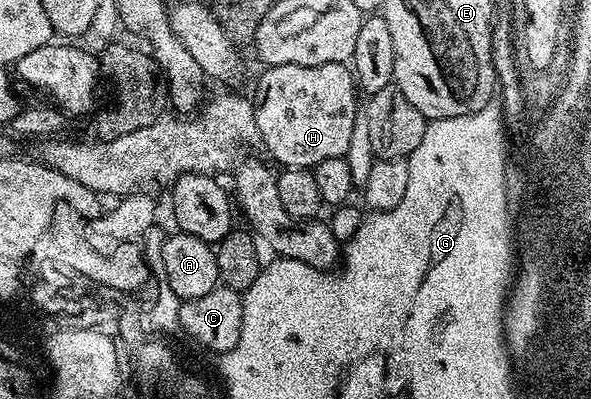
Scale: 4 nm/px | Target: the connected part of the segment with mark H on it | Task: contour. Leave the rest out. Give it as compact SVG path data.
M342 62L321 66L282 64L263 71L254 97L256 134L284 168L315 168L331 158L343 158L350 144L358 109L358 83Z

